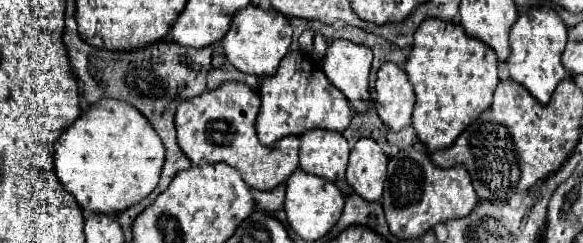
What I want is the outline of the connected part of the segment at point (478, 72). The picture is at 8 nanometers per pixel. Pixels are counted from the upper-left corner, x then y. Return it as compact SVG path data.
M425 20L415 32L415 42L405 64L409 82L415 88L417 104L413 112L413 128L429 152L449 148L457 136L493 102L493 90L499 84L497 54L469 38L461 24Z

